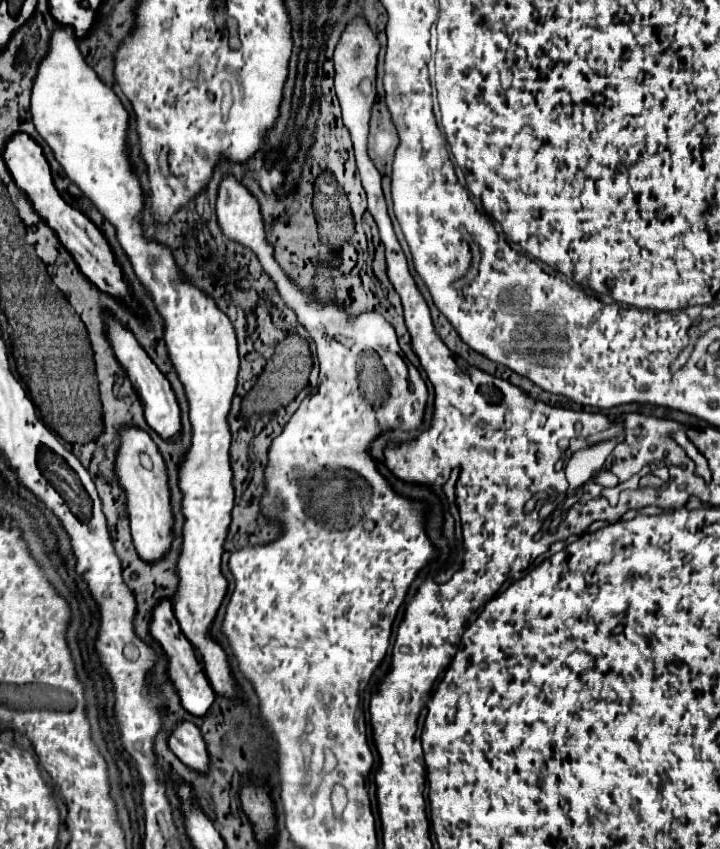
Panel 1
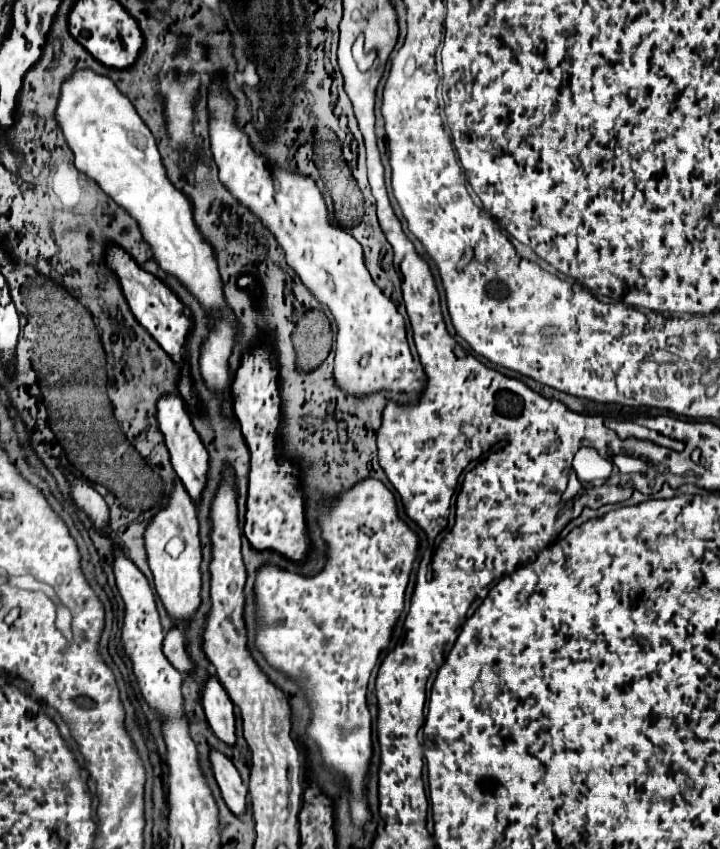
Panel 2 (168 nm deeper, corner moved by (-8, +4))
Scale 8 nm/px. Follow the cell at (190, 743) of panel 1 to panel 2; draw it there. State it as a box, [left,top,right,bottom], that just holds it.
[209,748,247,816]

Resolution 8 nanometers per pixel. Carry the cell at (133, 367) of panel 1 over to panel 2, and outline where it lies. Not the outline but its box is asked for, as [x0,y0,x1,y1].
[157,394,209,502]

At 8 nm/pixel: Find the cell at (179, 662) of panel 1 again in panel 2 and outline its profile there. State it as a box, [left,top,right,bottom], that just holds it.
[201,676,235,746]

